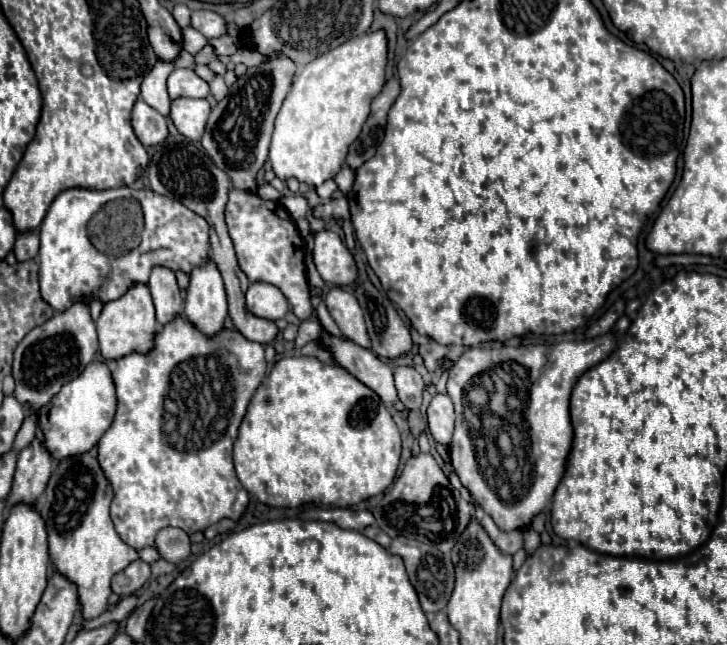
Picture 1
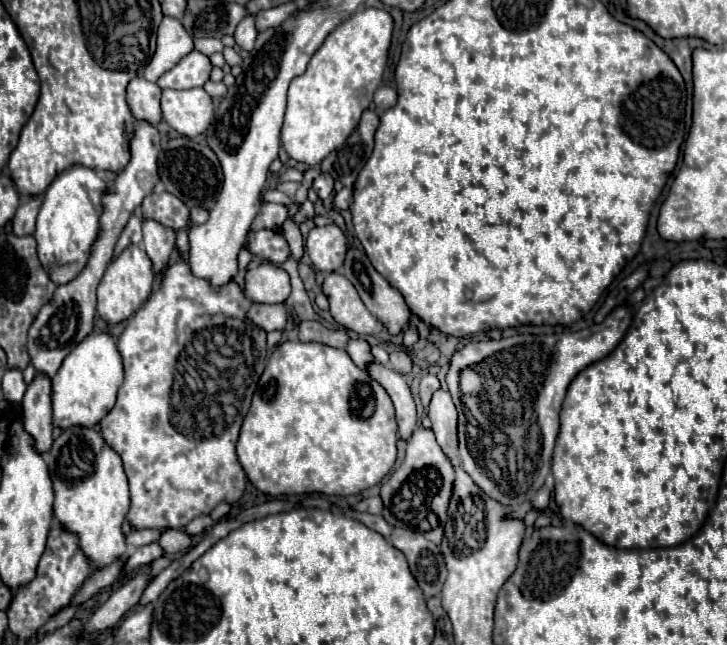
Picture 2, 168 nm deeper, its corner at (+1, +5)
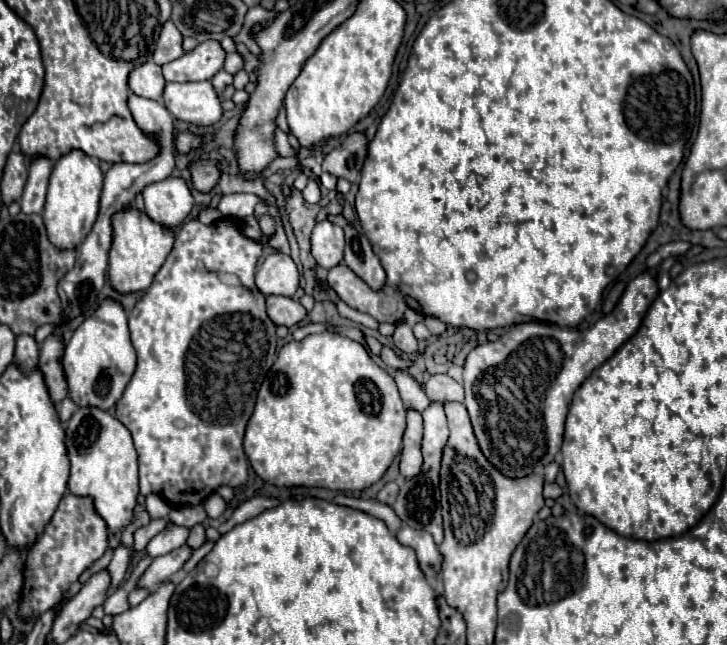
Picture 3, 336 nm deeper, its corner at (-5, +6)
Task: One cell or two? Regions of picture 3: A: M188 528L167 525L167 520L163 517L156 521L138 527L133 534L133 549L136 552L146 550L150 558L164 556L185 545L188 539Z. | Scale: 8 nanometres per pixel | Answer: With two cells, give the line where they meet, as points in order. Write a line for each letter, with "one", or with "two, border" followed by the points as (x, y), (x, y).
A: two, border (166, 524), (146, 544), (145, 549)

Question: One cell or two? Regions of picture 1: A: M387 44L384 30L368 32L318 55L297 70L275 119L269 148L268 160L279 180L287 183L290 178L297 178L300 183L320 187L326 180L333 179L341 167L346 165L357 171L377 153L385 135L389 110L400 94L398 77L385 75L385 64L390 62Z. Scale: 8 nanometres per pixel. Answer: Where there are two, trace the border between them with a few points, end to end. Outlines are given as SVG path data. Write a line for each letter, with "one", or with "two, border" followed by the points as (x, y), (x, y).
A: two, border (387, 76), (381, 90), (370, 102), (368, 115), (358, 136), (348, 147), (345, 164)

